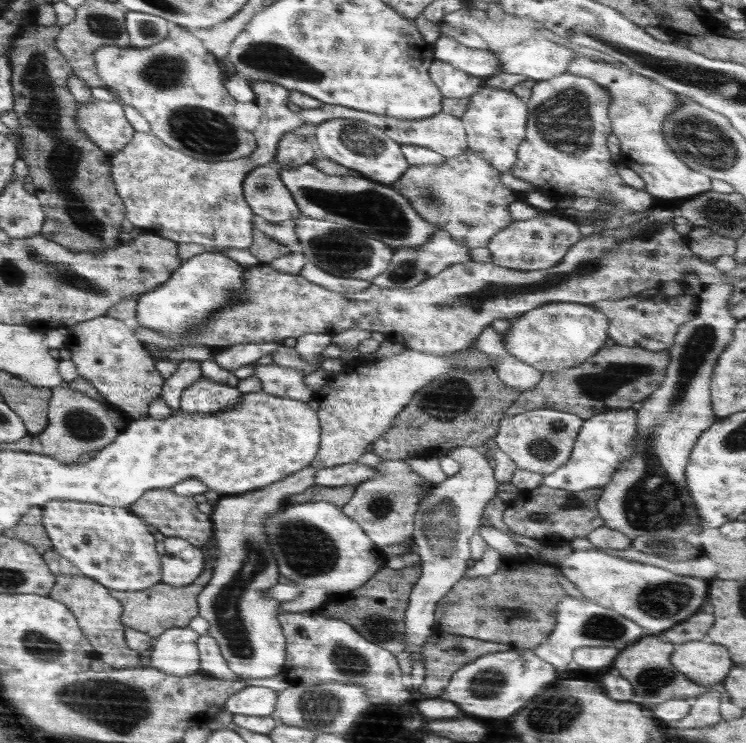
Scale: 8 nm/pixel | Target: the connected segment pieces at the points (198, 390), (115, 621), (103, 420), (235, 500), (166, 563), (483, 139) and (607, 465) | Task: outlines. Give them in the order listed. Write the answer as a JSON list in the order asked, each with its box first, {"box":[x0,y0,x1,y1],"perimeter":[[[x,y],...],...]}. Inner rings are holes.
[{"box":[180,376,242,414],"perimeter":[[[202,376],[182,391],[180,408],[186,414],[216,414],[228,408],[234,410],[242,394],[237,387]]]},{"box":[43,548,141,669],"perimeter":[[[54,548],[47,550],[43,558],[56,578],[55,586],[48,593],[48,597],[58,599],[71,609],[86,640],[94,647],[98,658],[104,662],[105,668],[123,669],[140,666],[138,663],[141,655],[128,648],[126,644],[125,626],[121,621],[122,605],[112,590],[86,576]]]},{"box":[7,387,134,464],"perimeter":[[[56,387],[47,409],[48,425],[42,433],[28,434],[23,440],[7,442],[8,450],[45,454],[61,463],[78,464],[85,453],[94,454],[108,446],[134,420],[111,403],[104,404],[70,387]]]},{"box":[197,465,318,678],"perimeter":[[[309,465],[307,468],[288,475],[280,482],[272,483],[272,486],[252,490],[252,492],[240,494],[240,496],[220,498],[220,502],[217,502],[210,515],[213,524],[213,537],[218,545],[218,560],[216,560],[212,578],[197,596],[198,614],[209,622],[208,635],[218,641],[224,661],[237,678],[272,678],[284,671],[286,637],[278,620],[279,604],[274,598],[268,596],[268,589],[277,584],[281,574],[278,570],[278,561],[276,561],[272,547],[268,543],[268,537],[266,537],[264,522],[268,520],[268,516],[278,514],[286,506],[286,502],[292,494],[300,494],[306,488],[310,488],[314,484],[316,471],[318,469]]]},{"box":[161,537,204,587],"perimeter":[[[166,537],[163,542],[166,553],[161,556],[161,581],[173,587],[192,584],[202,574],[204,566],[201,547],[182,538]]]},{"box":[460,85,527,172],"perimeter":[[[485,85],[480,92],[468,97],[466,112],[460,116],[467,134],[468,148],[484,158],[498,172],[508,172],[517,159],[519,144],[526,134],[527,102],[514,92]]]},{"box":[542,409,636,493],"perimeter":[[[609,409],[608,412],[593,416],[588,420],[583,420],[580,432],[576,437],[574,448],[570,459],[563,466],[553,470],[550,474],[542,477],[542,486],[548,486],[550,489],[564,489],[573,493],[588,488],[600,487],[608,484],[614,471],[624,461],[632,457],[632,445],[636,437],[636,410],[628,409]]]}]

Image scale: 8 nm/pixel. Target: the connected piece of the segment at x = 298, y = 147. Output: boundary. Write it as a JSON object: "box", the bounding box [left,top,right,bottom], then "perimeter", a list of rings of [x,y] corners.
{"box":[272,124,316,169],"perimeter":[[[302,124],[284,133],[278,141],[276,154],[272,157],[274,164],[292,169],[310,163],[315,156],[311,142],[315,128],[316,125]]]}

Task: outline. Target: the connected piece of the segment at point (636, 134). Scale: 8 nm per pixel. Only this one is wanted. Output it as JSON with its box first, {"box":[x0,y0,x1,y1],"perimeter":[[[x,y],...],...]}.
{"box":[568,54,711,198],"perimeter":[[[582,54],[572,57],[568,63],[568,73],[594,79],[596,83],[608,89],[612,95],[612,102],[608,110],[612,134],[620,141],[620,156],[629,158],[636,164],[644,164],[646,172],[638,172],[646,182],[645,192],[654,198],[694,198],[704,192],[711,191],[711,180],[706,176],[690,170],[686,164],[678,160],[677,154],[672,152],[668,142],[664,140],[662,125],[668,114],[680,107],[678,93],[668,90],[652,78],[648,78],[623,70],[606,61],[595,60]]]}

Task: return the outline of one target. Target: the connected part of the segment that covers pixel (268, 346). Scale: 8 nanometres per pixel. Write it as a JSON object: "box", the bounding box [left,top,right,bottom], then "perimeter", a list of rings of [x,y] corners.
{"box":[214,341,284,371],"perimeter":[[[276,341],[235,344],[227,349],[219,350],[214,357],[214,362],[226,370],[233,371],[240,366],[257,362],[258,358],[269,355],[282,345],[284,345],[283,342]]]}

